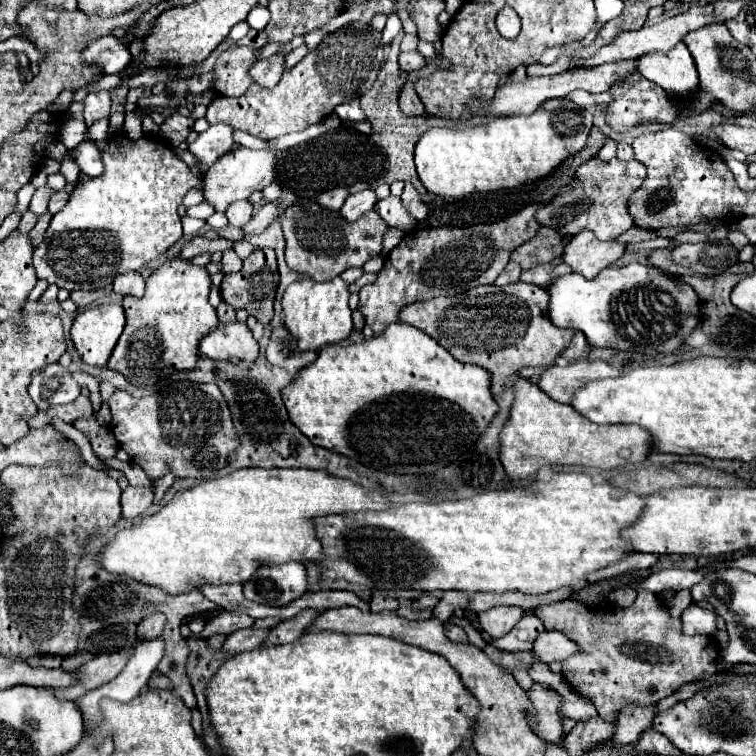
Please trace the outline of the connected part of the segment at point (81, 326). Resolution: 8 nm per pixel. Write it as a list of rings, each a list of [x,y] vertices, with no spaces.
[[[95,305],[77,313],[71,339],[81,359],[89,365],[105,365],[125,327],[121,305]]]

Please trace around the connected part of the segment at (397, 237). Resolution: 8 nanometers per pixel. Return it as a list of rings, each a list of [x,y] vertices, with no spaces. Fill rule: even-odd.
[[[389,229],[387,235],[385,235],[385,241],[383,241],[383,251],[381,251],[381,257],[387,257],[391,253],[391,249],[395,249],[399,245],[399,241],[403,239],[401,231],[399,229]]]

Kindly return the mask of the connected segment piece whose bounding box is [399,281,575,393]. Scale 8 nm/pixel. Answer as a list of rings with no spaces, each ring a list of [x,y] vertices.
[[[511,283],[505,287],[497,285],[481,285],[467,293],[455,295],[455,297],[435,297],[431,301],[419,301],[405,305],[399,313],[399,319],[425,331],[429,337],[433,337],[441,347],[445,347],[457,361],[471,363],[487,369],[491,373],[491,391],[501,393],[505,379],[513,375],[515,371],[523,367],[547,367],[555,361],[555,357],[567,349],[573,337],[573,329],[559,329],[549,323],[547,319],[547,291],[543,287],[531,285],[531,283]]]

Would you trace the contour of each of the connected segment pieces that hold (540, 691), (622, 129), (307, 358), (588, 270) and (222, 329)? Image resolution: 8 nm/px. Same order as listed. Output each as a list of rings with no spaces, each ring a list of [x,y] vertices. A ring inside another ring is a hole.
[[[533,683],[533,687],[527,691],[529,701],[533,703],[533,709],[529,711],[529,721],[531,729],[539,739],[543,741],[559,741],[563,737],[561,721],[563,717],[559,715],[559,695],[541,683]]]
[[[633,71],[629,75],[629,81],[627,79],[615,81],[609,87],[609,93],[611,93],[613,101],[605,105],[605,121],[617,133],[627,133],[641,123],[673,123],[677,119],[687,119],[687,117],[693,117],[697,113],[711,109],[711,105],[715,103],[715,99],[701,85],[697,85],[697,89],[685,99],[685,105],[683,105],[679,99],[675,99],[667,91],[663,91],[663,87],[645,79],[639,71]]]
[[[279,325],[271,331],[265,353],[271,365],[287,369],[291,375],[295,375],[299,369],[317,359],[317,351],[295,351],[291,345],[295,345],[295,337],[287,331],[285,325]]]
[[[581,231],[575,235],[563,251],[563,261],[571,265],[575,273],[593,279],[601,269],[619,261],[625,253],[621,241],[599,241],[593,231]]]
[[[219,323],[213,331],[209,331],[201,343],[199,351],[205,357],[219,361],[237,361],[237,359],[255,359],[259,355],[259,345],[253,339],[247,323]]]

